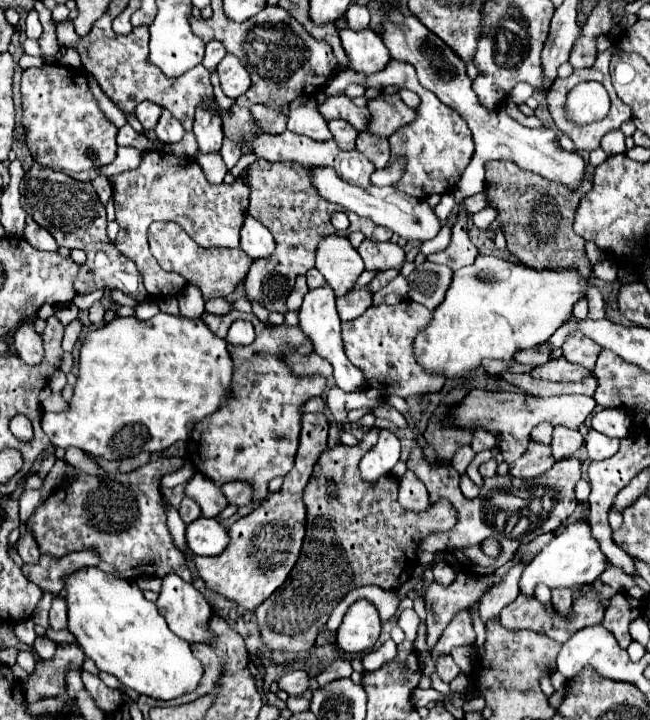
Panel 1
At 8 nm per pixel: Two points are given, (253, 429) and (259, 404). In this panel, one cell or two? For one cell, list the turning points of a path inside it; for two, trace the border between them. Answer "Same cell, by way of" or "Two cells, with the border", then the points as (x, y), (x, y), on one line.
Same cell, by way of (254, 429)

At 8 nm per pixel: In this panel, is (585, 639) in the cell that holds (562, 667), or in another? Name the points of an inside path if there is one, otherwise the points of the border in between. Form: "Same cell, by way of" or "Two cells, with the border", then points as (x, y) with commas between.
Same cell, by way of (577, 655)

